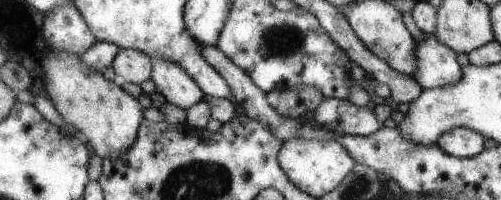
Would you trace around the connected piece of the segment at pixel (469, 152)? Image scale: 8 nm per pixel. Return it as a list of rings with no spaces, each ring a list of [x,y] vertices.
[[[455,128],[443,134],[438,147],[456,158],[474,158],[484,150],[484,137],[467,128]]]

